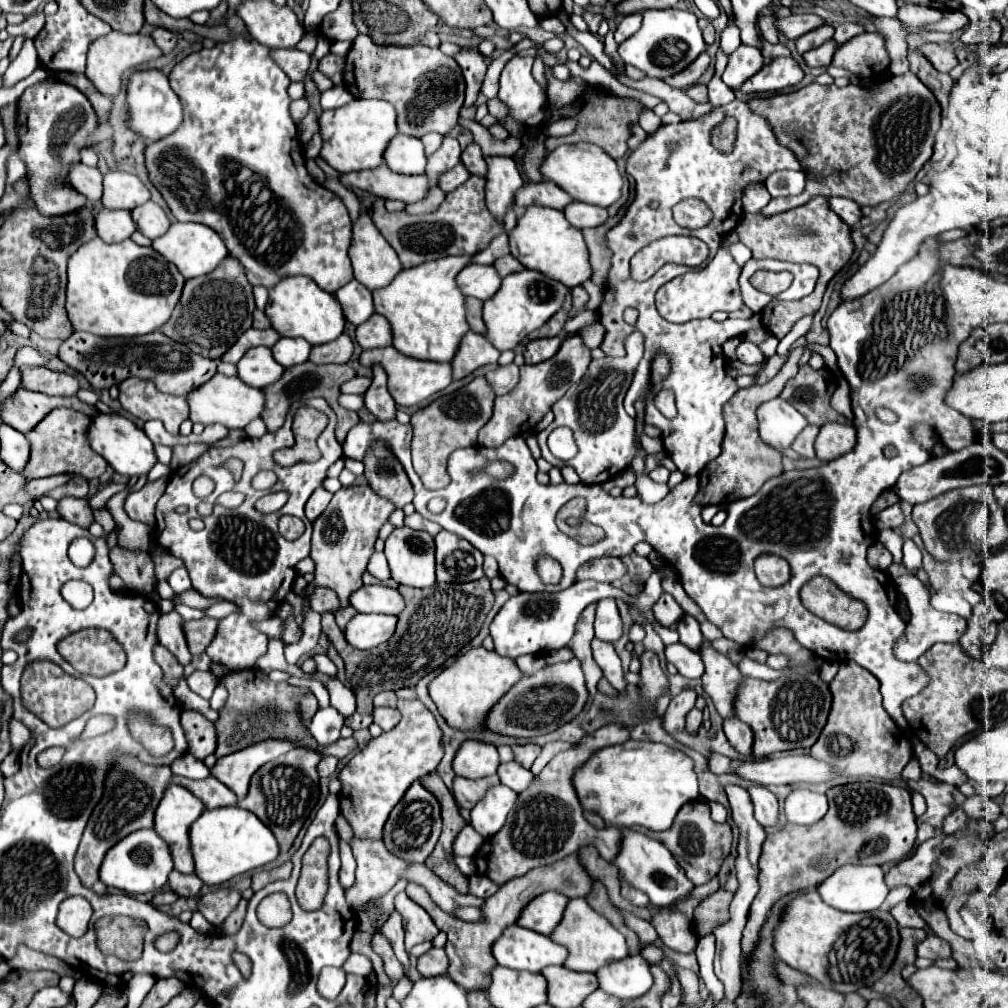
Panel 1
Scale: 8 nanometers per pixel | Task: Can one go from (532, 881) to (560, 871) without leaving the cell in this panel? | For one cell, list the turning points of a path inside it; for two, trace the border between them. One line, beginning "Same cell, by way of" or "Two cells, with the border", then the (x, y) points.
Same cell, by way of (546, 878)

